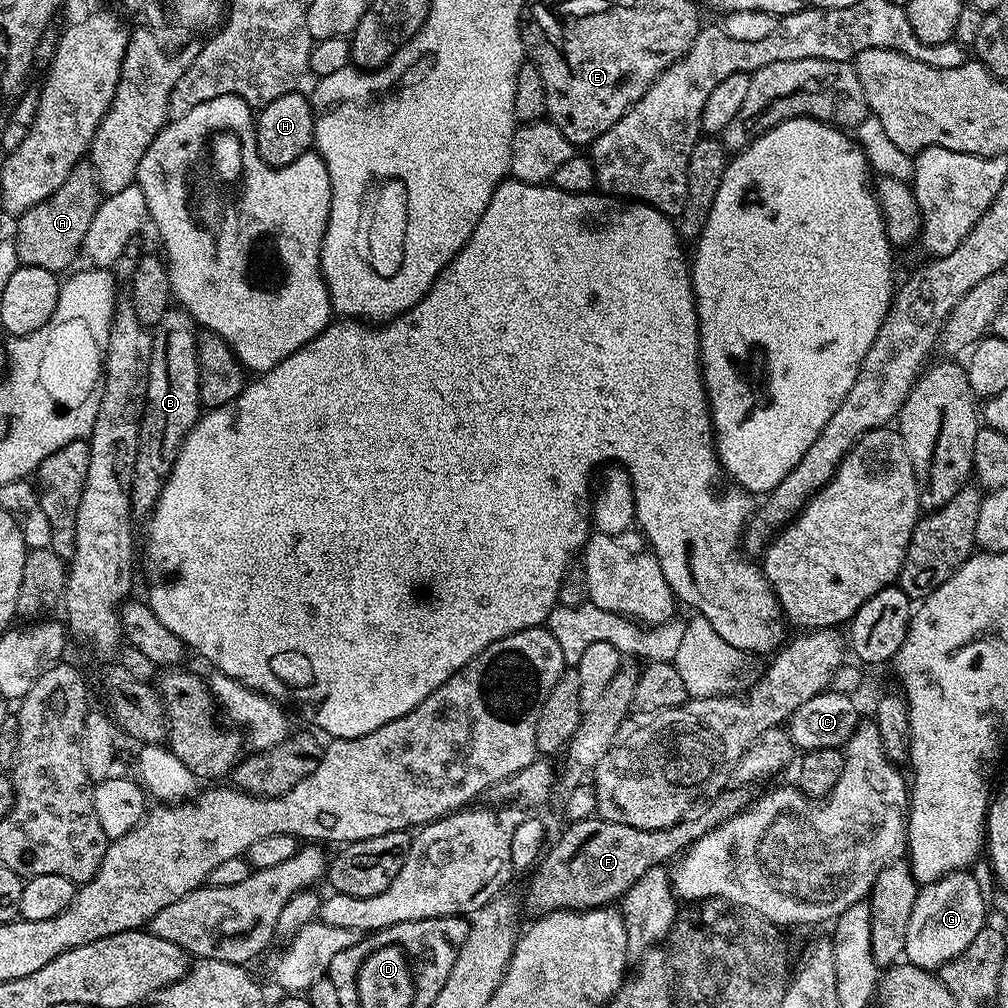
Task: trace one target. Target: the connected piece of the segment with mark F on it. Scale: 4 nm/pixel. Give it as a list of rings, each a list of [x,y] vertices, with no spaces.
[[[740,782],[735,786],[725,788],[695,814],[662,830],[638,830],[599,818],[571,821],[535,865],[524,900],[522,896],[523,907],[525,904],[533,912],[531,915],[539,918],[546,912],[585,912],[587,908],[601,908],[619,901],[651,868],[665,865],[666,860],[673,861],[698,838],[753,803],[751,783]]]

